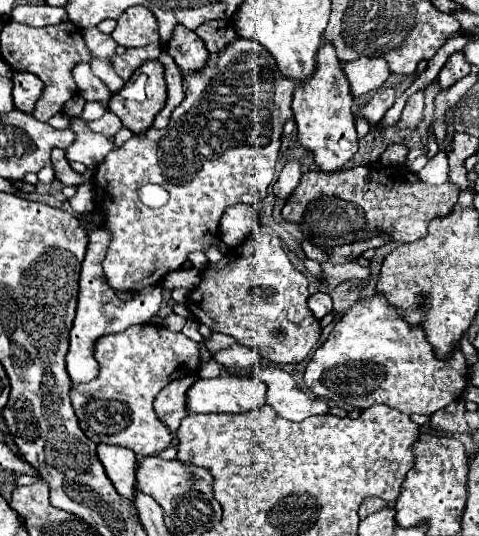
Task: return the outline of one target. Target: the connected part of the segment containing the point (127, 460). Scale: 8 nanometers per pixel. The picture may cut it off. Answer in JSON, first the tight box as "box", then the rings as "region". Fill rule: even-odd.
{"box":[97,444,135,500],"region":[[[97,444],[97,456],[113,482],[115,490],[133,500],[133,482],[135,482],[135,452],[129,448],[121,446],[111,446],[111,444]]]}

